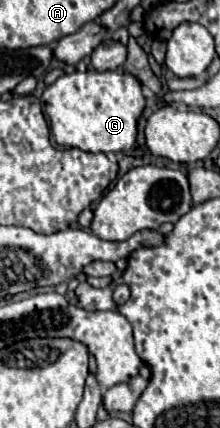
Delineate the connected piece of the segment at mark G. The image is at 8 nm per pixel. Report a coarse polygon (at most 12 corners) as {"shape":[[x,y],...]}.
{"shape":[[72,72],[42,94],[62,148],[126,152],[146,98],[136,76]]}

